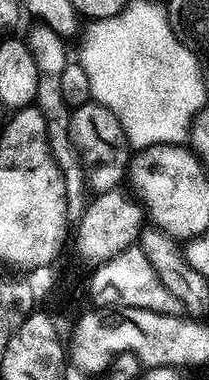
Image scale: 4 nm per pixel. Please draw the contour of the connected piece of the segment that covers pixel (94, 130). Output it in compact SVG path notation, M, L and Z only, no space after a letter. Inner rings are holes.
M91 103L73 110L70 134L86 176L86 184L95 194L119 188L127 180L132 150L124 135L124 127L120 127L120 119L116 119L108 107Z

